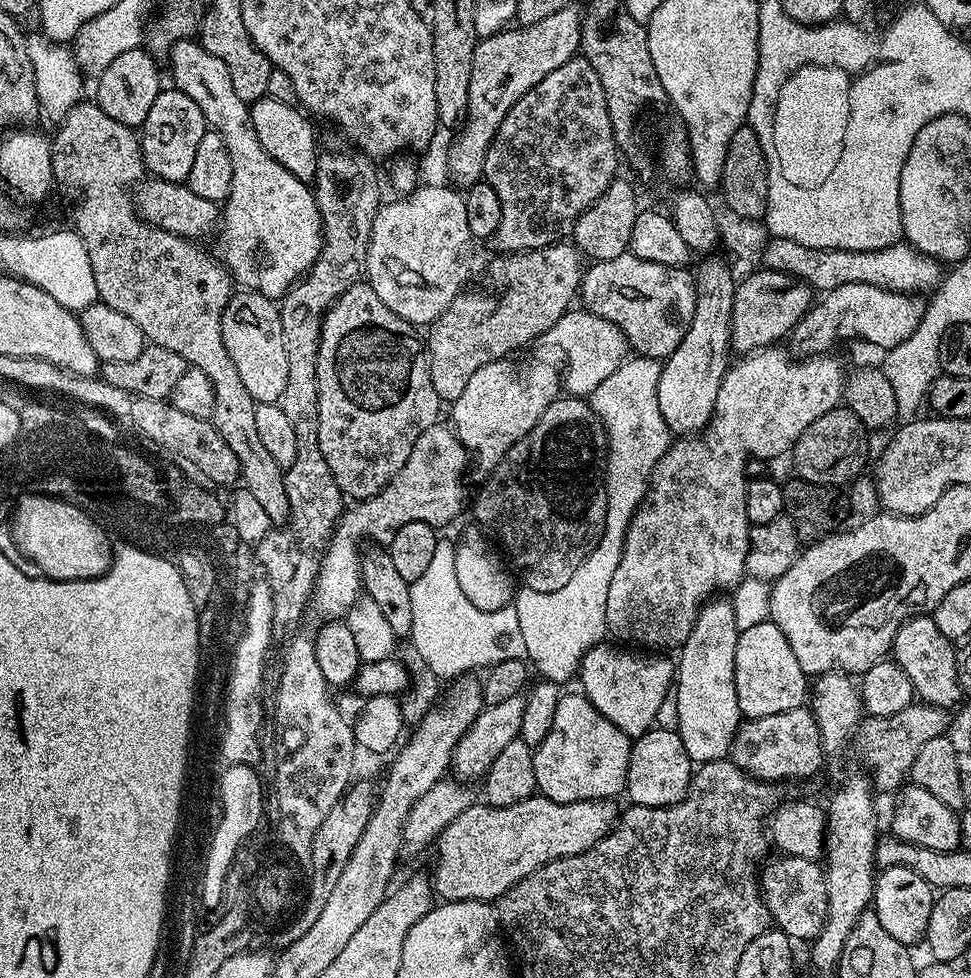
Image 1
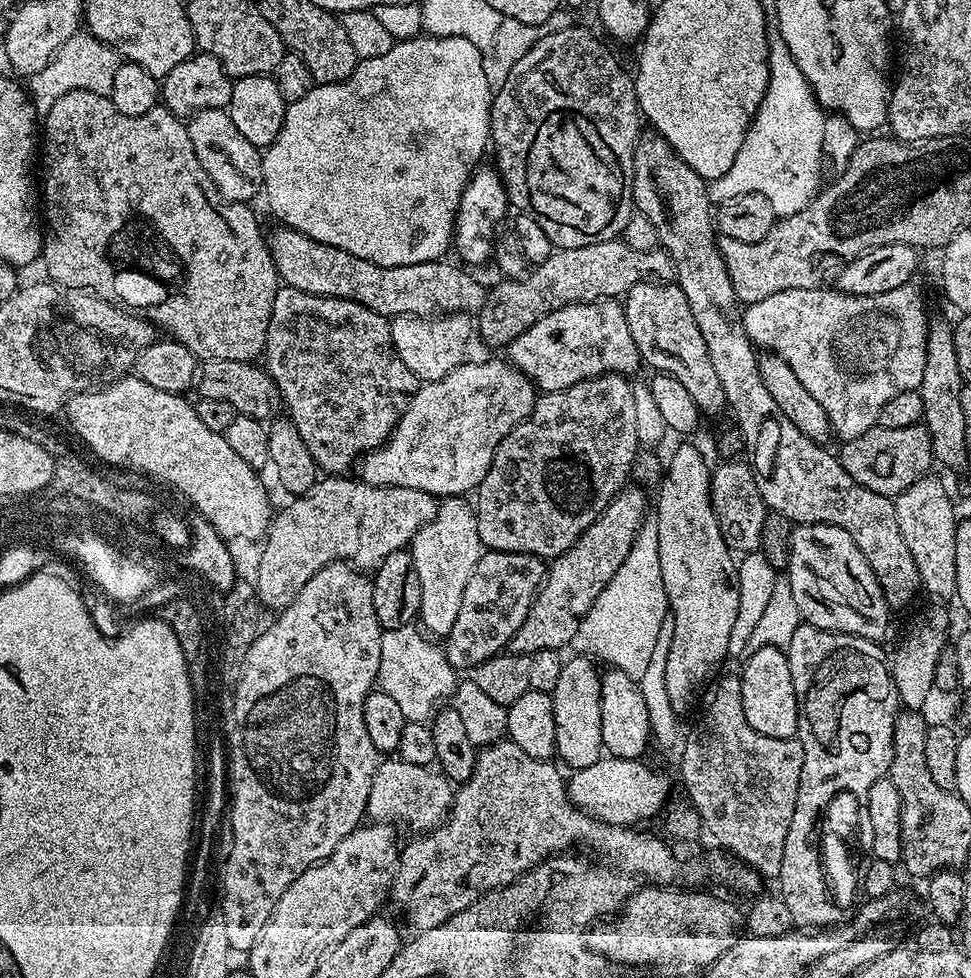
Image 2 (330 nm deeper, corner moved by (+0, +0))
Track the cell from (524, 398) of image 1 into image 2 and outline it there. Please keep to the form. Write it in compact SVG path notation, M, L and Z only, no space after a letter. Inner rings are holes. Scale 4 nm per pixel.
M449 496L441 499L436 505L436 513L430 522L426 522L416 531L410 545L414 570L418 570L420 583L420 614L419 623L424 623L436 638L447 636L450 626L458 618L458 606L462 606L462 594L466 594L466 582L474 574L474 566L478 566L482 555L482 545L478 534L476 513L467 499L458 496Z

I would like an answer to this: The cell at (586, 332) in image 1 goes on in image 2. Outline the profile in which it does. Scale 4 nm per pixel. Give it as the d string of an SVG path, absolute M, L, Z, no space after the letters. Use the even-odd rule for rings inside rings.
M484 360L481 364L465 362L442 378L421 383L404 405L386 443L359 461L359 479L379 488L417 488L437 498L475 493L482 478L486 478L486 470L490 470L490 462L502 438L532 415L532 407L538 399L536 385L511 363L501 360Z

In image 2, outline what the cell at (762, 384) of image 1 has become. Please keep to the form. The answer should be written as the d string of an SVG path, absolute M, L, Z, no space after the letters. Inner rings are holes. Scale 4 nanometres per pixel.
M915 283L903 284L898 290L873 296L851 296L827 286L782 290L782 294L770 294L770 298L762 298L762 302L743 309L744 329L753 345L769 344L772 347L769 349L798 374L798 382L802 382L822 405L822 410L826 410L835 439L843 442L877 427L882 406L886 406L894 394L915 392L920 387L922 370L926 367L930 315L924 309L923 294L916 287Z

